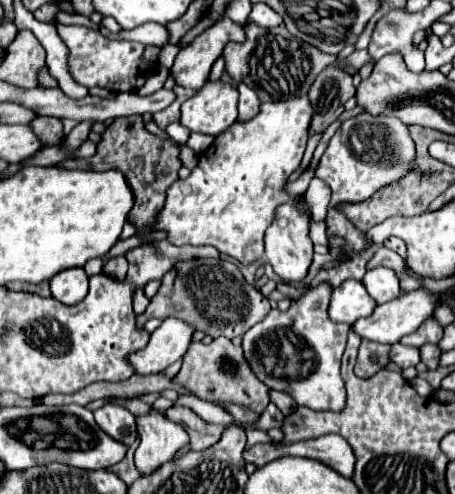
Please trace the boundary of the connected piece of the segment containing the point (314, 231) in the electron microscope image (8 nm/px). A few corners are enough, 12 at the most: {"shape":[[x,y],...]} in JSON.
{"shape":[[311,218],[311,240],[327,246],[325,222]]}

